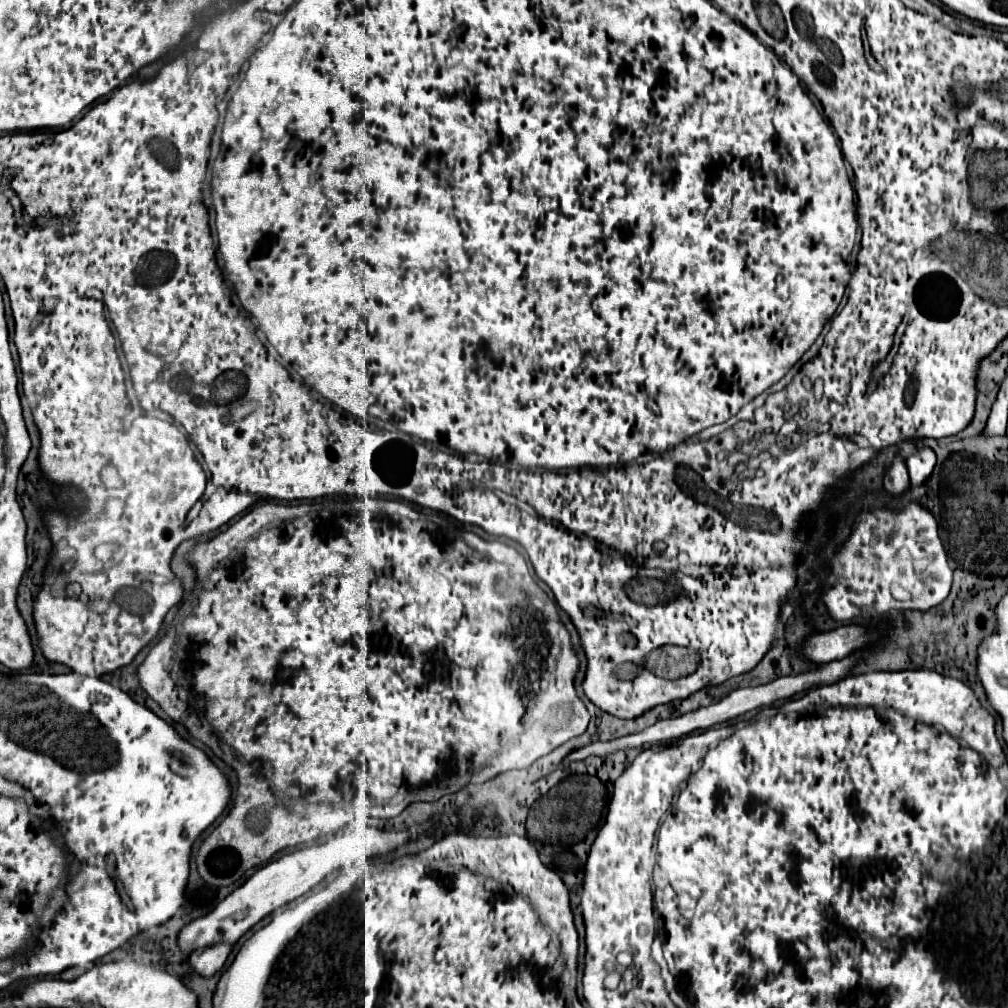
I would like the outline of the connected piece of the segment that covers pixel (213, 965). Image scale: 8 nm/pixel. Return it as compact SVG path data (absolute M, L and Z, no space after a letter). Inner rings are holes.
M217 944L217 946L209 946L203 950L197 950L189 956L189 966L203 978L213 976L217 970L221 970L221 966L225 964L229 952L233 946L229 944Z

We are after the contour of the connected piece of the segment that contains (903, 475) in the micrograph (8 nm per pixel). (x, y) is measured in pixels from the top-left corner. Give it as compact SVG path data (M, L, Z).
M897 458L891 462L891 466L885 470L883 484L889 494L901 494L903 490L909 488L909 472L903 460Z

